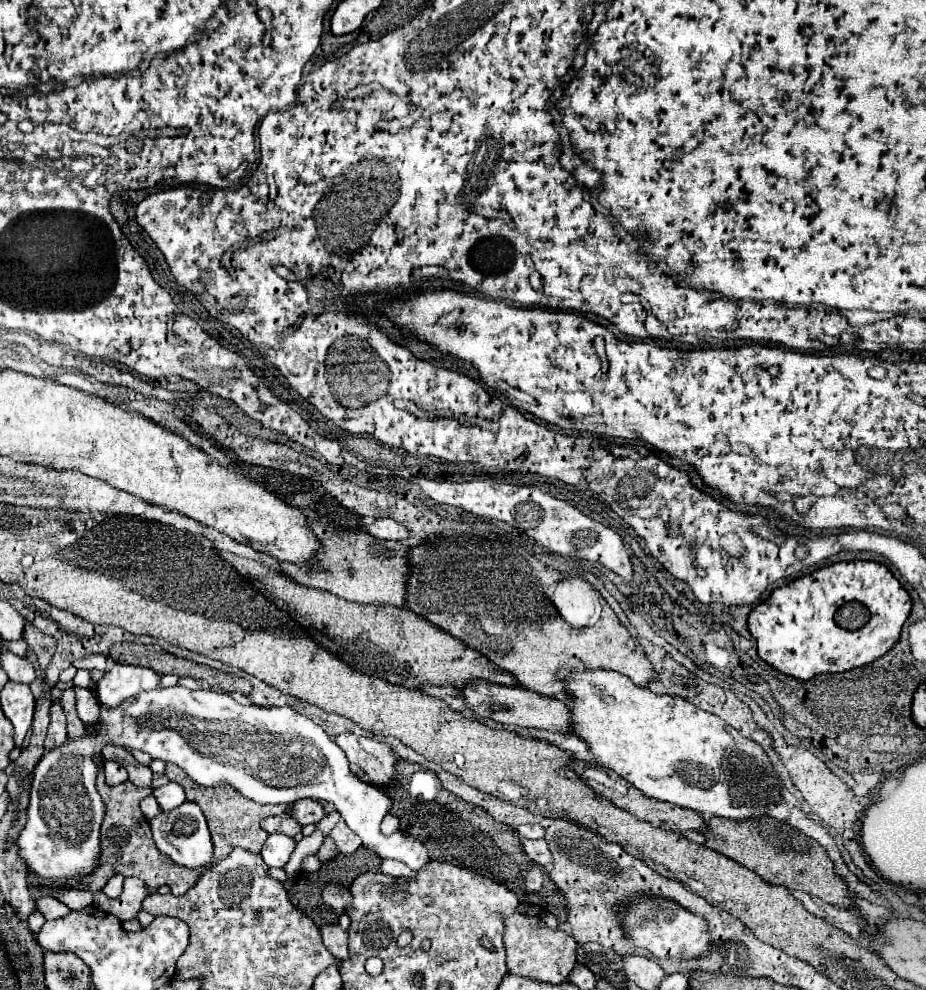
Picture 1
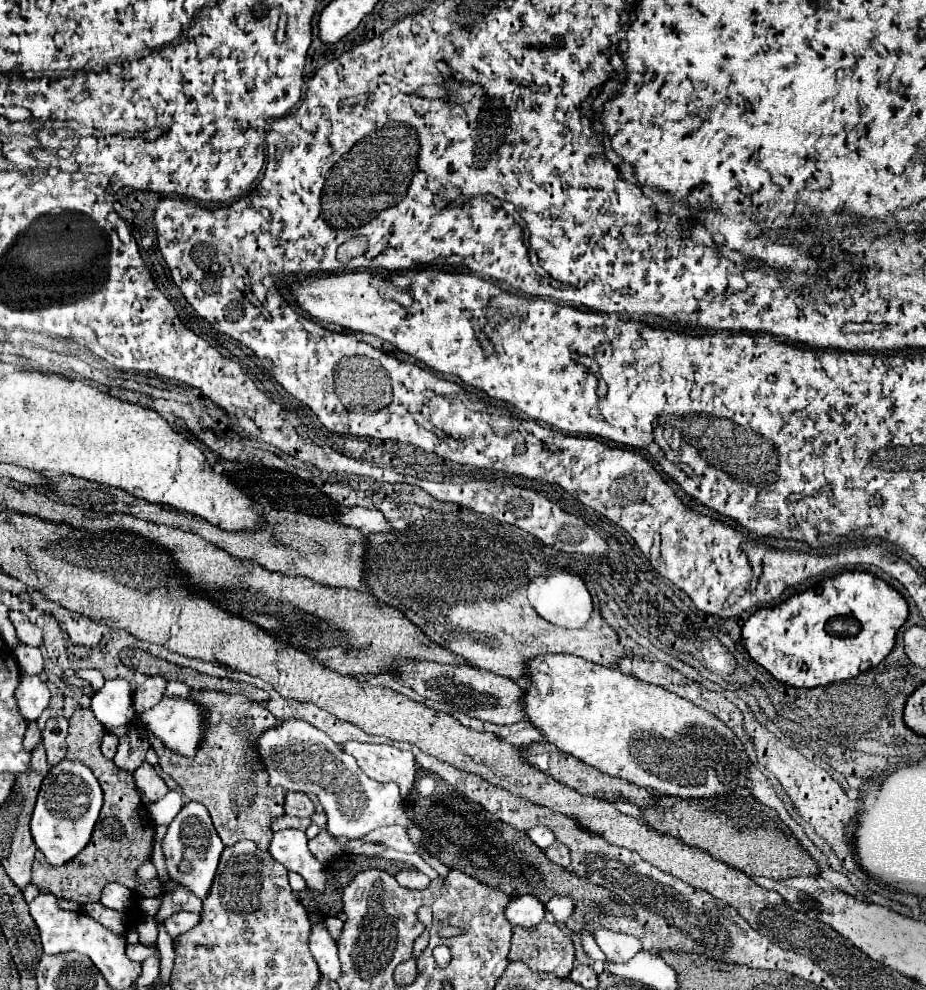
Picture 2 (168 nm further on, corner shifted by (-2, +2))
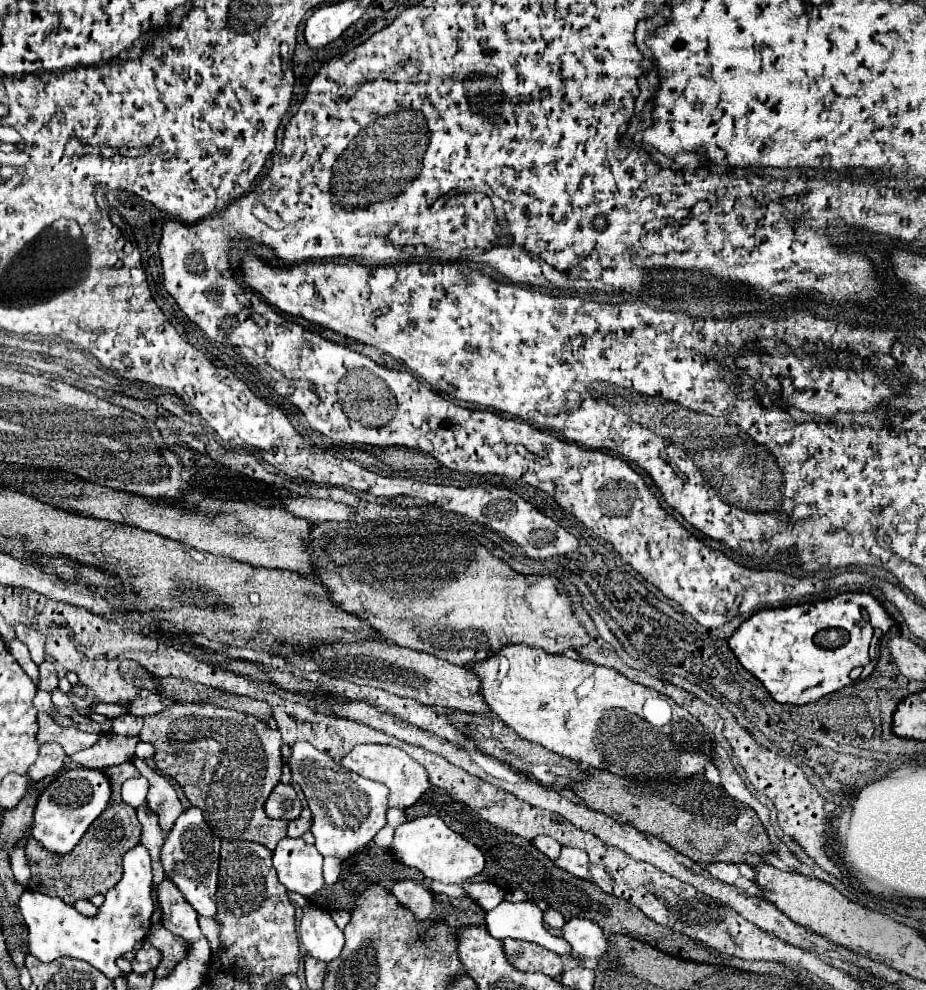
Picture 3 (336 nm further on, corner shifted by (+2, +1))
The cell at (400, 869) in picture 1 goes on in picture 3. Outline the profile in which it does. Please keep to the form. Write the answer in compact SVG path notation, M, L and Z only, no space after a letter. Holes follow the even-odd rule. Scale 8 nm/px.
M399 880L395 882L391 892L403 906L407 906L415 914L415 918L423 920L431 914L431 892L423 884L417 884L413 880Z

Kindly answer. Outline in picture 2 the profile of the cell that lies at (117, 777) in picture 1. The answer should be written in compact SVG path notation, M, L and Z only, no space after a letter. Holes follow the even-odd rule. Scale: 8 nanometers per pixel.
M131 723L125 737L119 739L119 747L117 747L113 763L119 769L125 769L125 771L133 773L145 761L147 749L149 749L147 733L137 723Z

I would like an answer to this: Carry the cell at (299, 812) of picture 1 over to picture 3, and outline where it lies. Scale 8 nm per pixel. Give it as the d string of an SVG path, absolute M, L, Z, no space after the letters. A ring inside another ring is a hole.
M277 784L265 804L265 812L269 818L283 818L283 820L299 818L301 802L299 802L293 786Z

